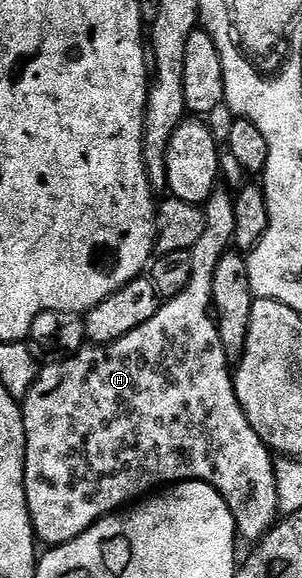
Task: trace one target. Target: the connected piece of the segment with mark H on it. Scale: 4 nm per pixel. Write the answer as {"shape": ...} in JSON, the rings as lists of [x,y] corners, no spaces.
{"shape":[[[217,191],[207,200],[203,214],[205,215],[205,232],[189,251],[191,254],[189,287],[185,287],[185,291],[181,291],[181,295],[164,300],[160,304],[157,315],[153,315],[153,319],[149,319],[149,323],[141,323],[141,327],[137,327],[137,331],[129,331],[129,335],[117,339],[106,348],[84,347],[77,353],[59,359],[63,361],[55,361],[52,365],[45,366],[44,369],[42,366],[36,372],[35,382],[29,387],[26,397],[22,398],[21,408],[25,423],[25,439],[27,440],[27,458],[25,459],[27,506],[31,512],[31,526],[35,529],[35,536],[42,544],[44,541],[44,546],[54,547],[69,543],[80,537],[85,531],[89,531],[89,527],[96,525],[103,517],[120,512],[124,507],[146,498],[148,494],[160,487],[170,487],[181,481],[204,481],[212,485],[221,495],[221,499],[225,499],[225,503],[233,515],[236,534],[242,540],[244,537],[245,540],[251,541],[250,543],[262,541],[263,536],[269,531],[267,517],[278,518],[280,516],[273,454],[257,435],[257,431],[253,431],[253,427],[237,399],[233,373],[229,368],[225,351],[221,347],[219,329],[215,325],[212,313],[213,271],[217,271],[217,263],[221,263],[221,259],[232,248],[235,240],[235,203],[232,194],[227,191]]]}

